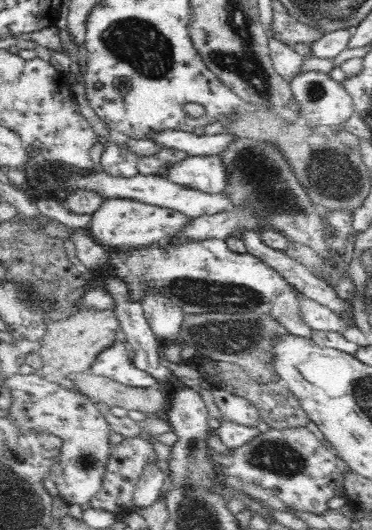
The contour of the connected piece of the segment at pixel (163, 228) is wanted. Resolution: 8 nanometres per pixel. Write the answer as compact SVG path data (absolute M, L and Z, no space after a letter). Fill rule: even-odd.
M133 198L106 199L92 214L89 233L103 247L125 248L165 242L179 235L192 218L173 208L161 207Z

